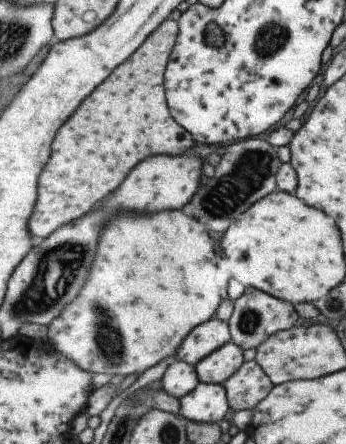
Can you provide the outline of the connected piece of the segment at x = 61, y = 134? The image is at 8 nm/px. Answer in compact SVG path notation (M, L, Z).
M164 19L125 63L115 67L109 77L93 89L93 93L81 103L81 107L77 107L77 111L65 121L65 125L61 125L61 131L57 131L51 143L51 157L36 181L37 203L27 221L27 229L31 235L43 239L66 223L87 214L97 201L105 198L107 193L111 193L125 179L125 175L143 157L157 153L179 155L194 145L189 132L171 119L163 97L164 69L177 32L178 23L173 19Z

